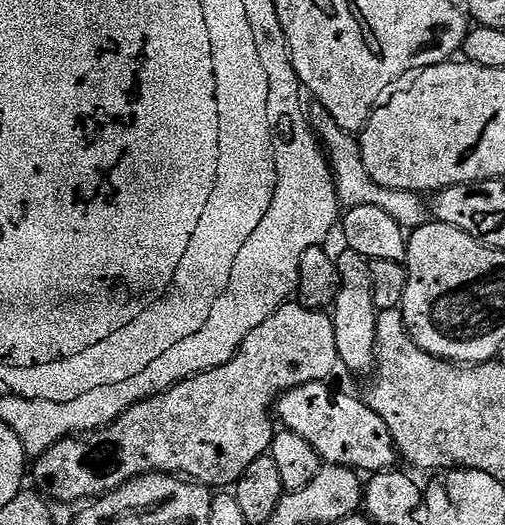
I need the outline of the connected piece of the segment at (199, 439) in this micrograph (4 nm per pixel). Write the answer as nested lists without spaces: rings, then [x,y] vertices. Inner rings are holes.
[[[287,302],[276,310],[276,314],[272,314],[272,318],[268,318],[268,322],[256,326],[256,330],[244,338],[238,353],[224,366],[216,366],[216,370],[190,376],[173,384],[160,396],[149,396],[147,400],[133,404],[126,409],[124,415],[116,418],[106,428],[81,438],[56,441],[43,456],[33,461],[33,487],[43,497],[51,501],[59,500],[62,504],[82,499],[86,502],[93,501],[117,492],[137,476],[151,474],[177,474],[211,490],[229,489],[237,485],[244,470],[252,466],[256,458],[269,453],[276,431],[276,420],[272,413],[280,397],[305,384],[329,381],[334,368],[338,367],[333,319],[317,308]]]

